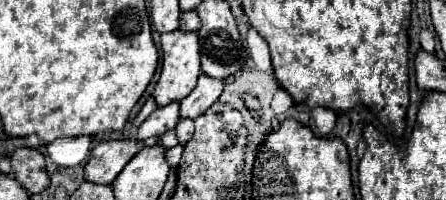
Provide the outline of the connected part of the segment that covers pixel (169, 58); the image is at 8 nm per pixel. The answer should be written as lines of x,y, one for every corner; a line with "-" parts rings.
175,30
161,36
161,46
163,46
163,68
161,68
159,82
155,84
153,90
153,98
157,106
167,106
169,102
181,102
197,86
197,78
201,76
199,40
195,32

